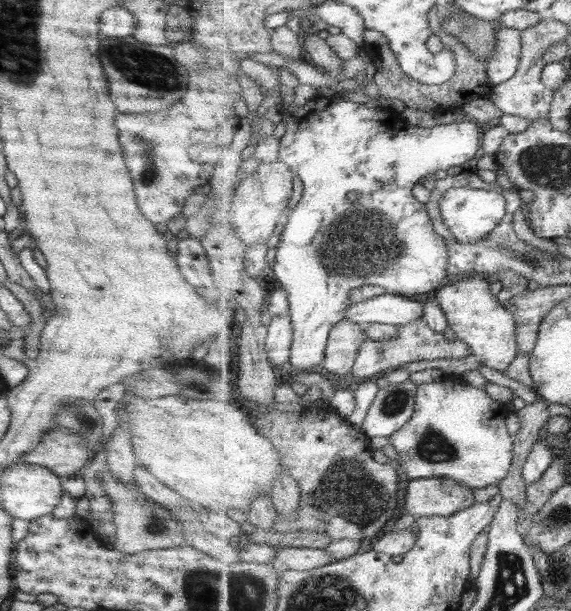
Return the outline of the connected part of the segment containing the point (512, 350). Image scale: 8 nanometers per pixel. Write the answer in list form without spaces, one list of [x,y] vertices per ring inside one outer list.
[[[484,276],[464,278],[444,285],[436,291],[435,299],[445,310],[449,327],[457,338],[467,342],[474,355],[481,358],[482,364],[502,372],[519,354],[518,324],[516,315],[507,310],[505,303],[490,288],[491,280]]]

